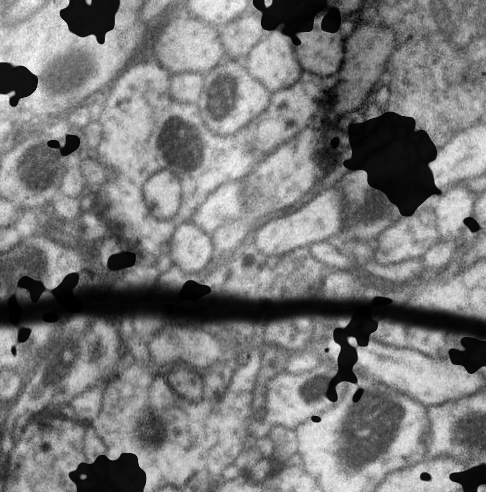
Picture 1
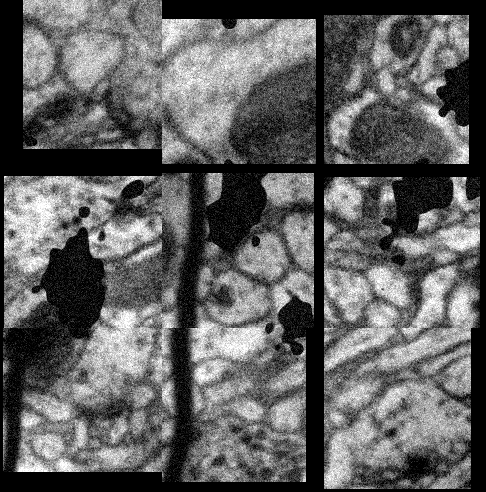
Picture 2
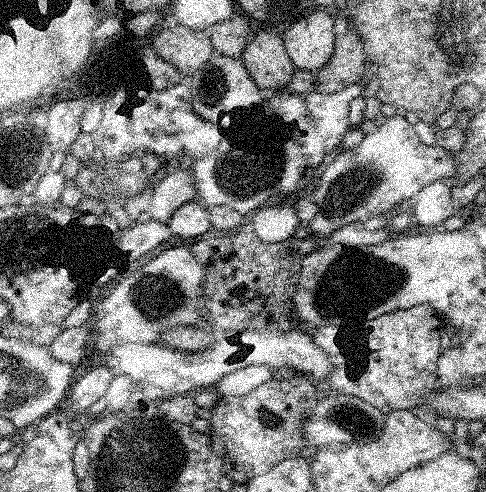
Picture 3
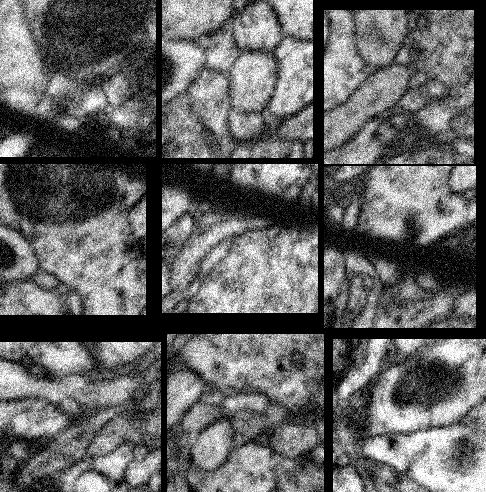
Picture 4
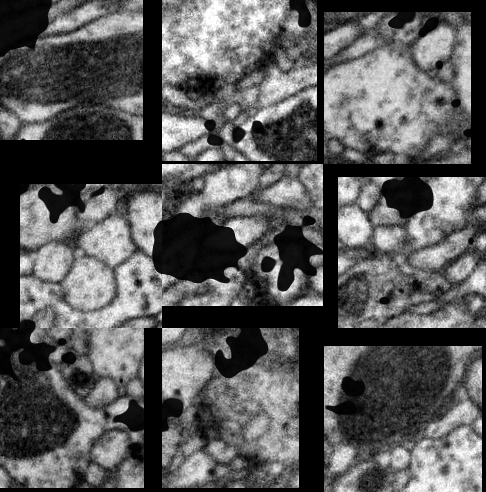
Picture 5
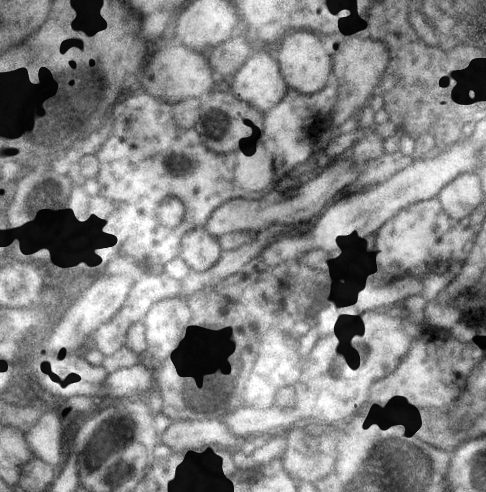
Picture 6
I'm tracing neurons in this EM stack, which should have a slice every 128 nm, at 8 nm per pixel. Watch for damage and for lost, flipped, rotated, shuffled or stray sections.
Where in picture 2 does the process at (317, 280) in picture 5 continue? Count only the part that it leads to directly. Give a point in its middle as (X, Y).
(142, 443)

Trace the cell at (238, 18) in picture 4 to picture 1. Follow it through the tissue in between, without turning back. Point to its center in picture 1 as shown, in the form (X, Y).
(274, 63)

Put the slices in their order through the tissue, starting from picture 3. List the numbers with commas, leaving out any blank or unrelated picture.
3, 1, 6, 2, 5, 4

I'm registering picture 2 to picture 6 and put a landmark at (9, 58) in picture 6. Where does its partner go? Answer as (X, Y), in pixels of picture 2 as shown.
(226, 68)

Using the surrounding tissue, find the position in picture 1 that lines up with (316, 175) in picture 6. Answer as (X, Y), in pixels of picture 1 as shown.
(319, 154)

